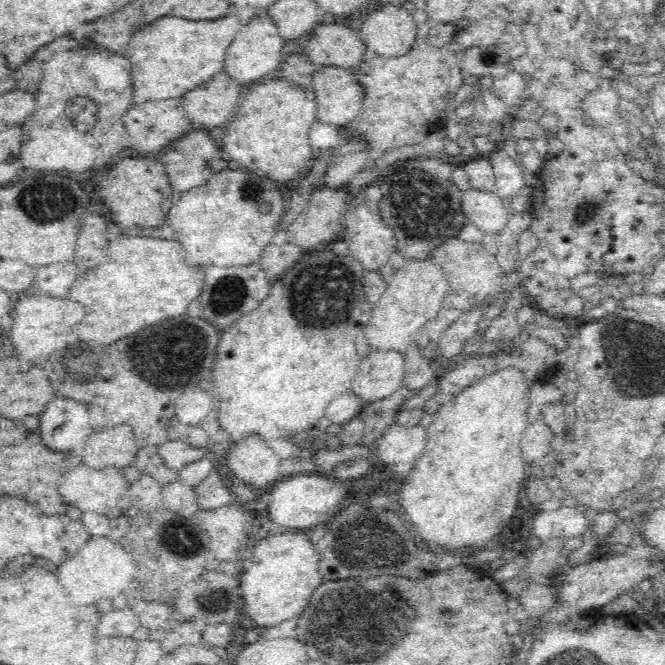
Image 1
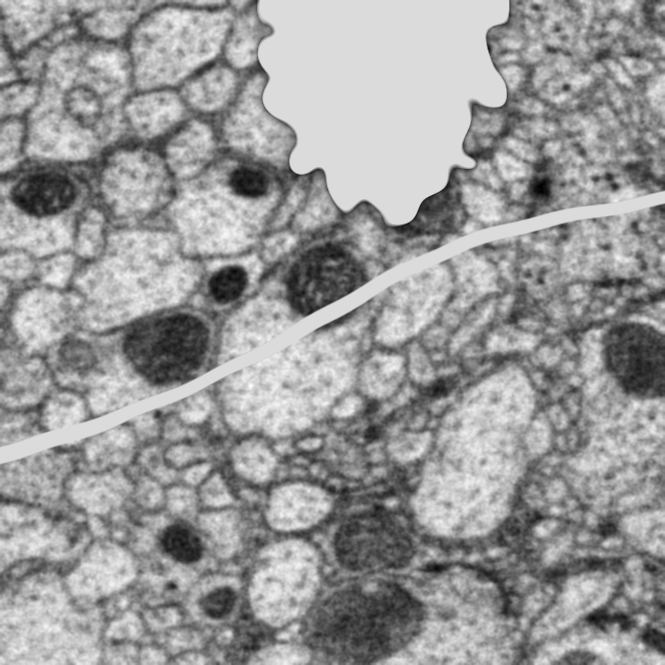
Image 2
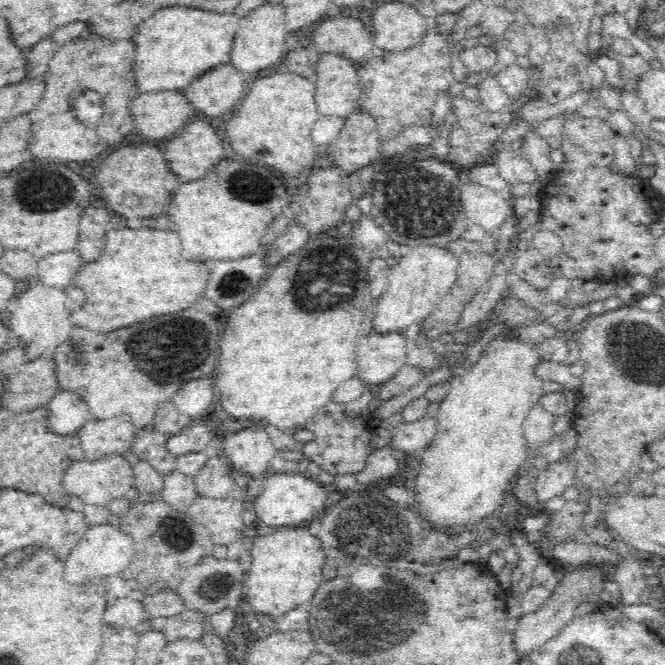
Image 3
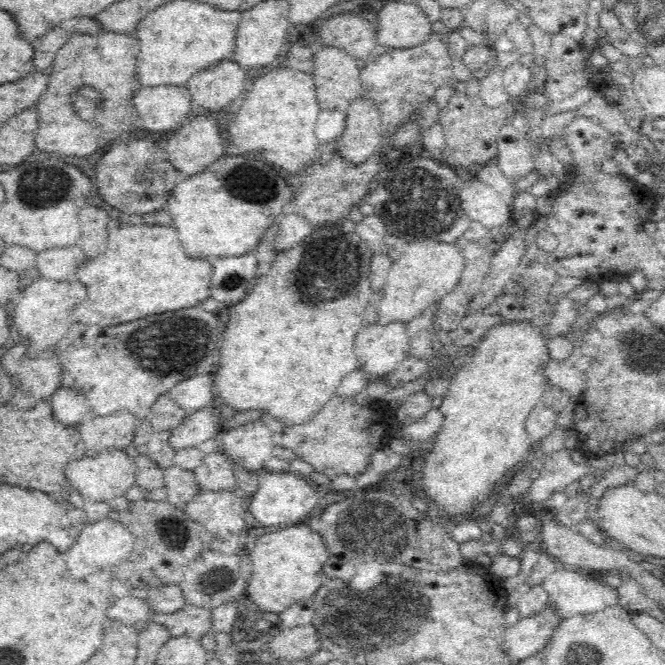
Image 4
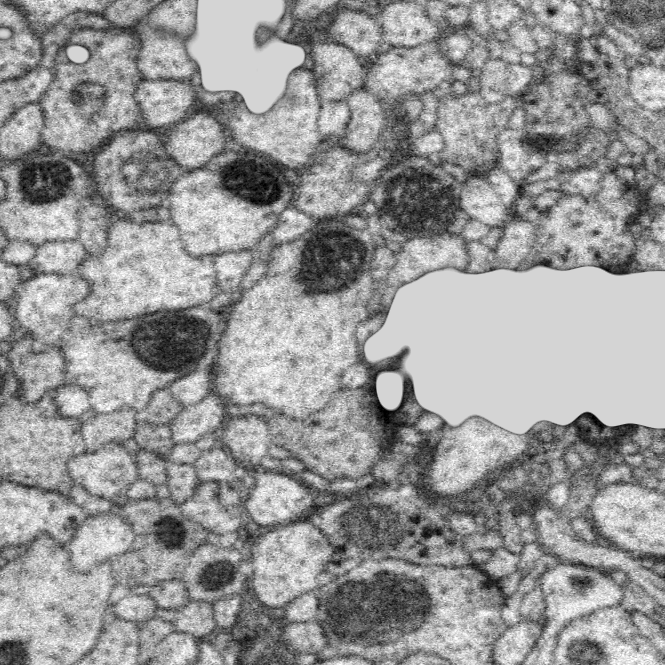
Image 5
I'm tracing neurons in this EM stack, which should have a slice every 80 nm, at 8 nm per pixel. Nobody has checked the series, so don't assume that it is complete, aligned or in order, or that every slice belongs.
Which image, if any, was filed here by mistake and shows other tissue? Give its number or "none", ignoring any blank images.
none

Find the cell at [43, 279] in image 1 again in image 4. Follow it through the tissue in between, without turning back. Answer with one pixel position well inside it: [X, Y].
[56, 265]

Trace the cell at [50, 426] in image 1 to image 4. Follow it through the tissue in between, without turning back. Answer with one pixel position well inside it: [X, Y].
[69, 406]

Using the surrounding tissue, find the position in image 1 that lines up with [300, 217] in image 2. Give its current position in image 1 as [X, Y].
[303, 224]

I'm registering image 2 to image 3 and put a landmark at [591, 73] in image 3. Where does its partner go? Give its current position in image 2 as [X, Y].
[590, 70]

